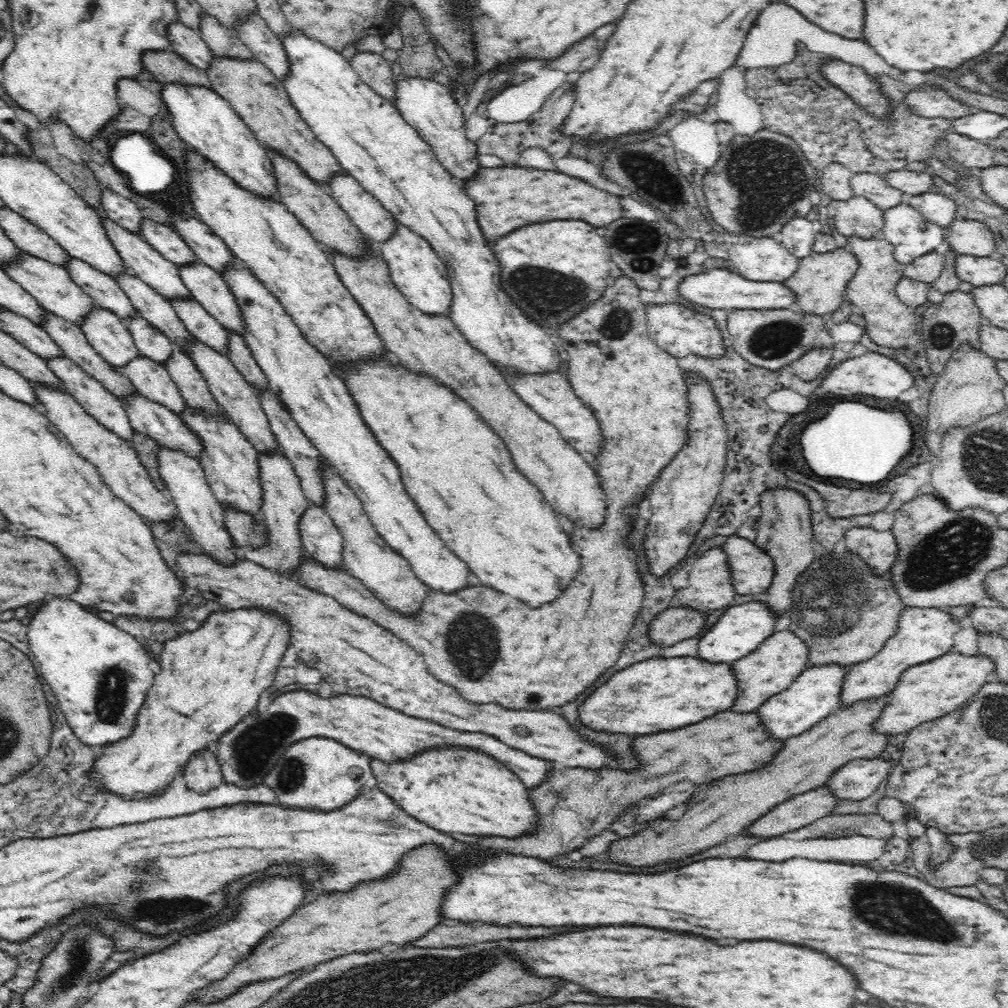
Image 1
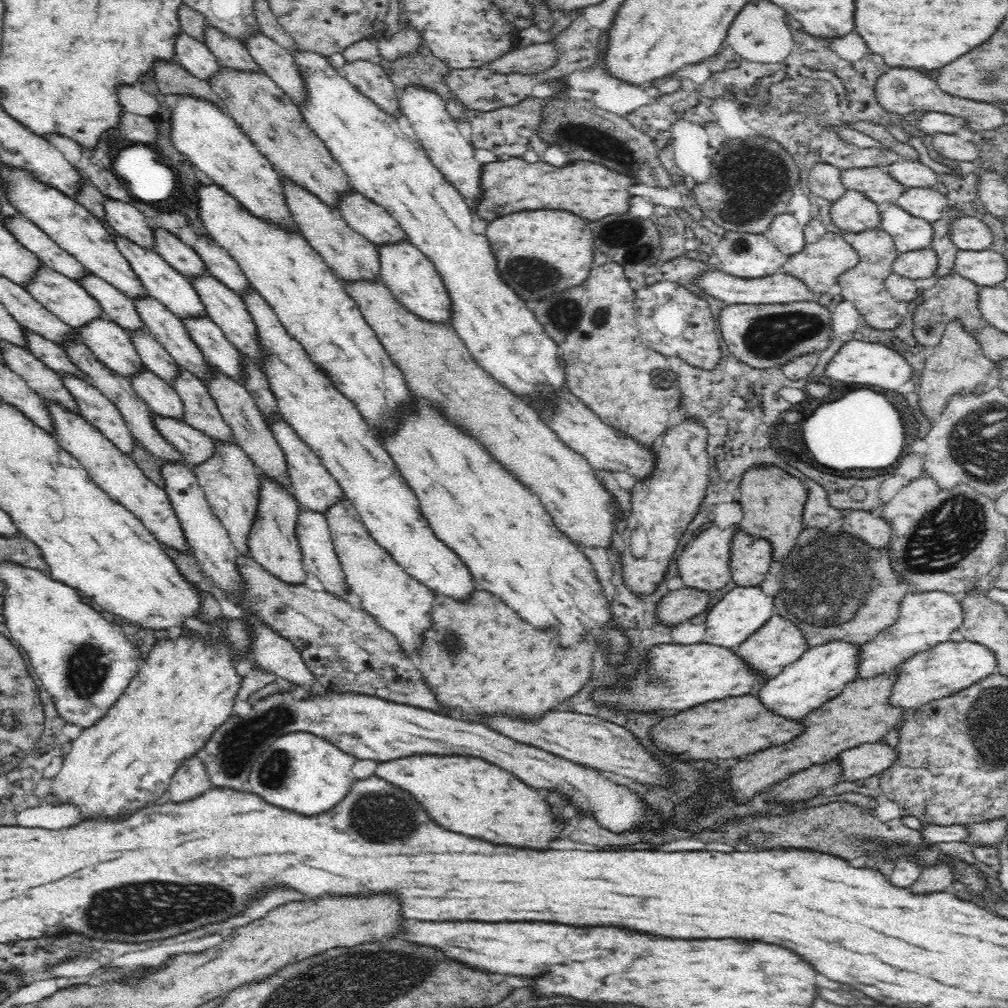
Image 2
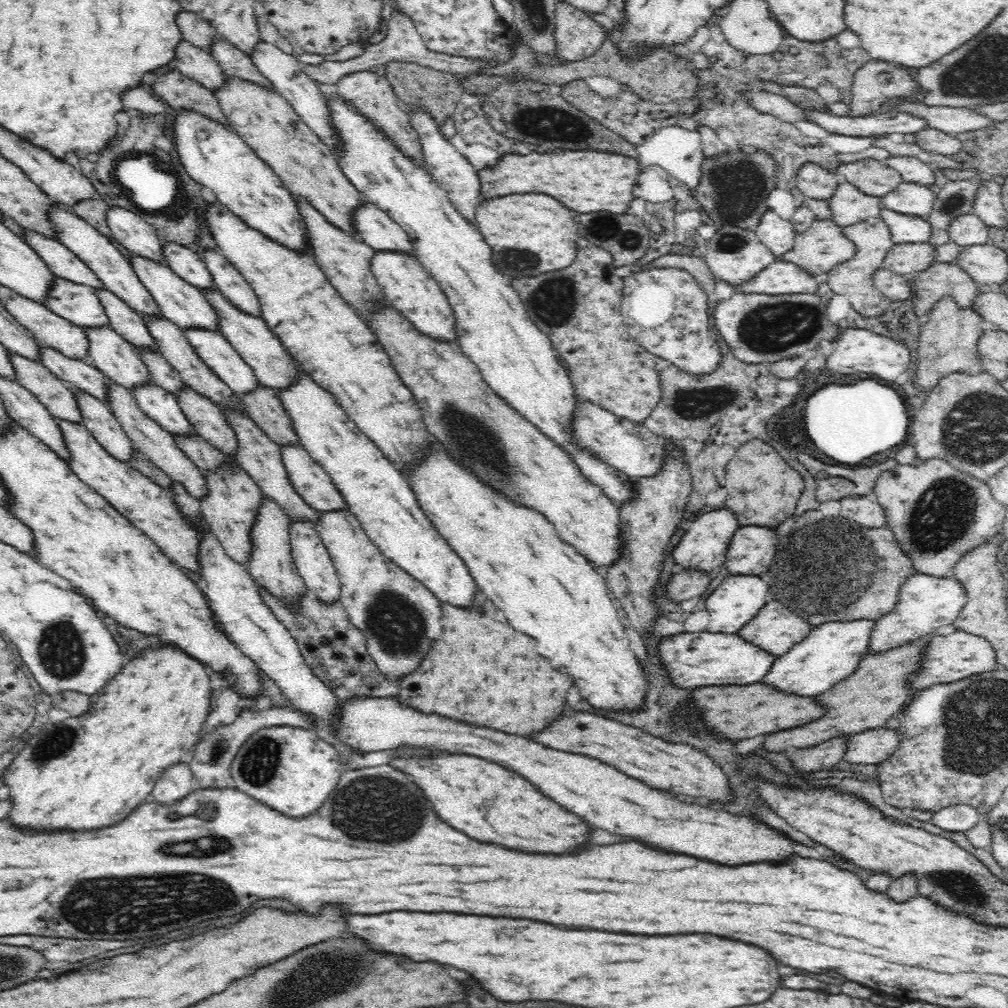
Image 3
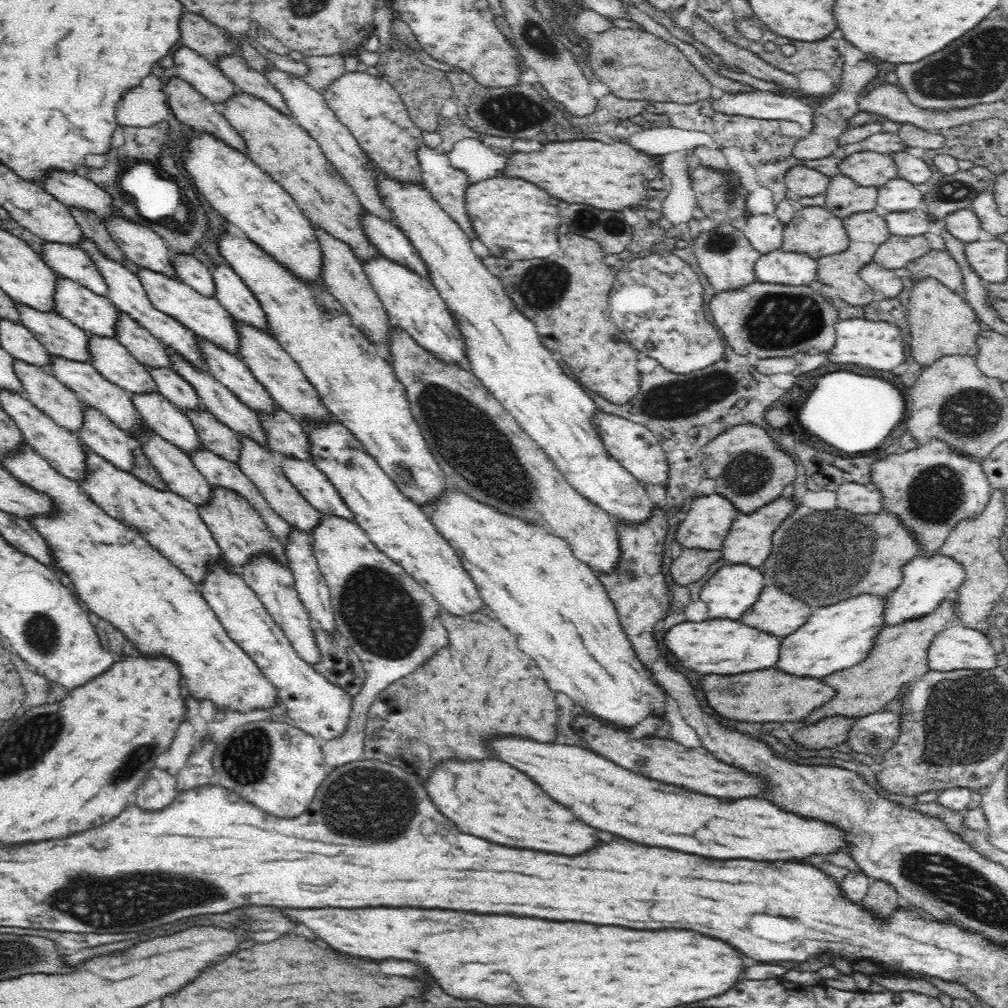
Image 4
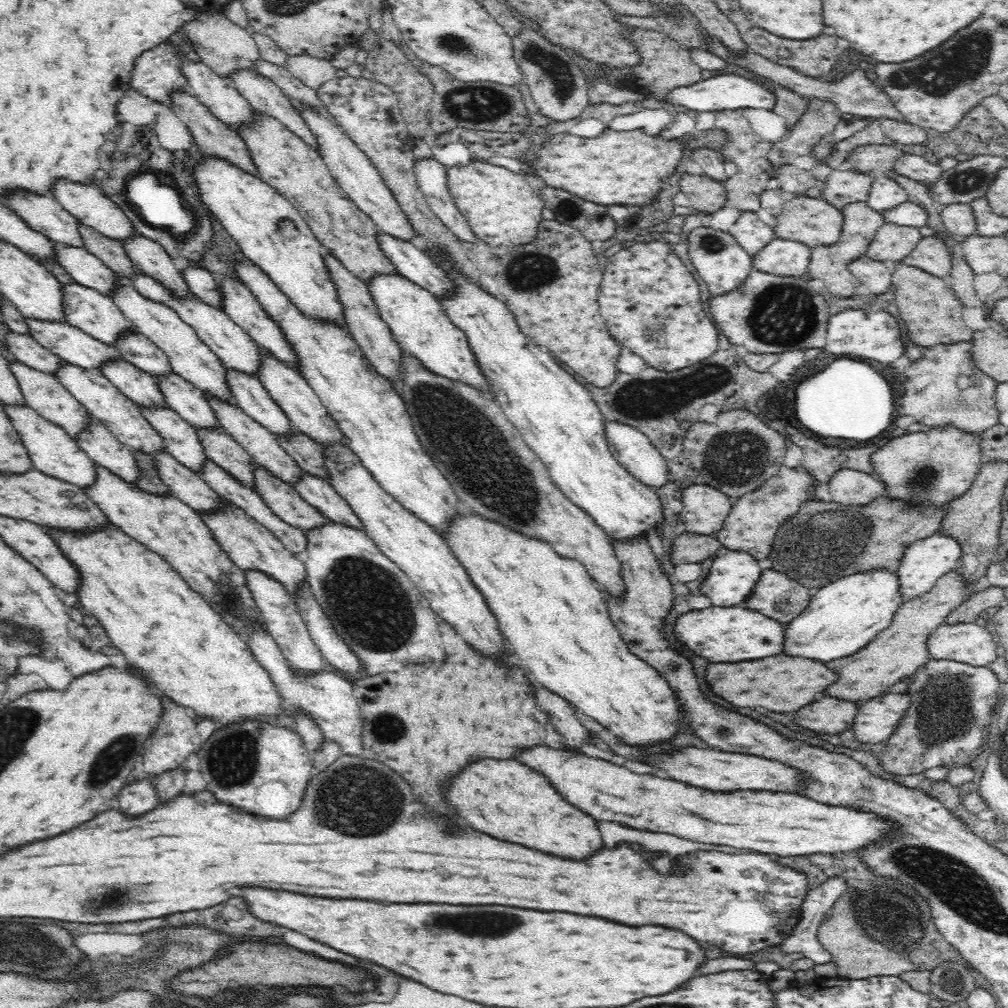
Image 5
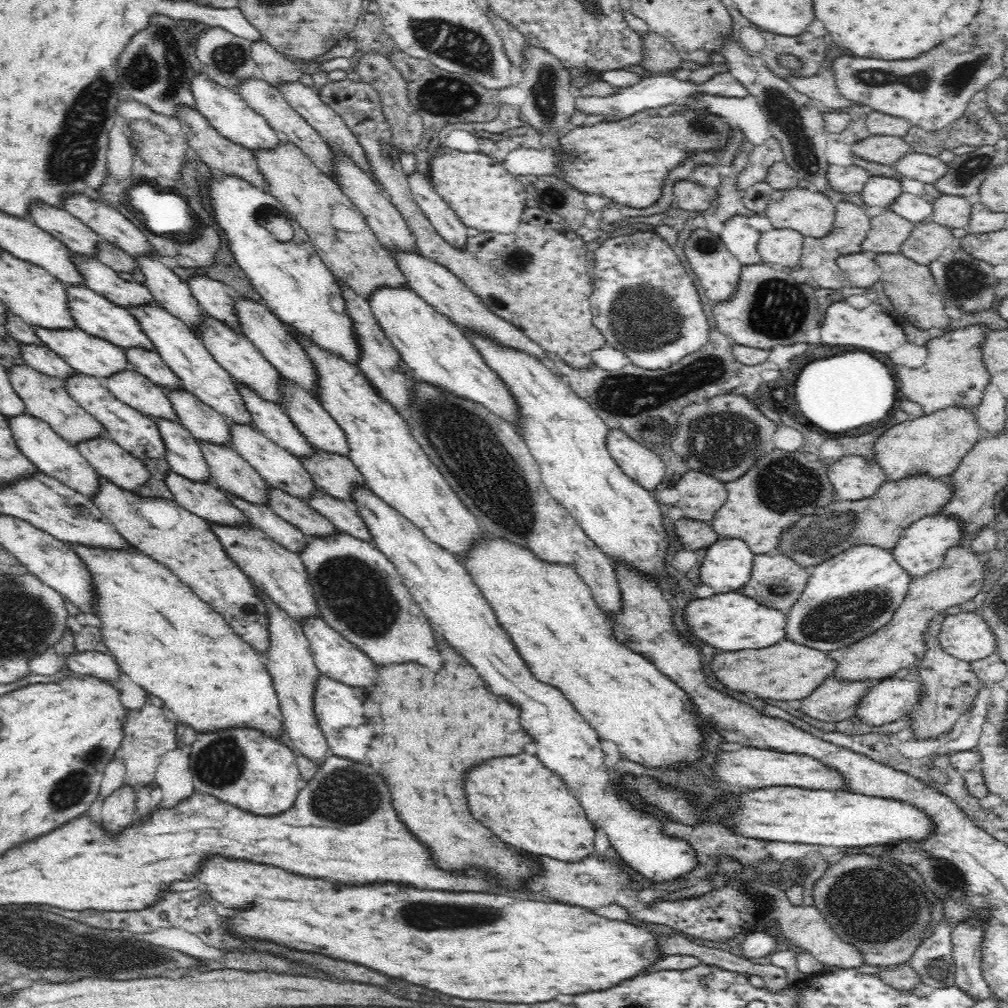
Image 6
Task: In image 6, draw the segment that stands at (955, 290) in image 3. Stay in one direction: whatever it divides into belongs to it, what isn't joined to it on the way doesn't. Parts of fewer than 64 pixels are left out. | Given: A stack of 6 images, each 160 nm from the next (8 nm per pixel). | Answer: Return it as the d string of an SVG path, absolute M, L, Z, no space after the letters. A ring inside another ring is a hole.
M936 222L914 223L910 236L902 242L900 252L923 266L928 266L944 248L953 246L952 229Z

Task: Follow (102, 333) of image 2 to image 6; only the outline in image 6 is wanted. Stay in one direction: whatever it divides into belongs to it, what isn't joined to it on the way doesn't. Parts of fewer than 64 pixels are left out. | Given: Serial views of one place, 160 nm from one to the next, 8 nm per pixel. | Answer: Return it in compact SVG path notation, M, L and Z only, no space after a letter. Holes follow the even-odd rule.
M124 370L104 378L104 386L113 397L155 420L179 422L178 413L163 387L156 386L134 370Z

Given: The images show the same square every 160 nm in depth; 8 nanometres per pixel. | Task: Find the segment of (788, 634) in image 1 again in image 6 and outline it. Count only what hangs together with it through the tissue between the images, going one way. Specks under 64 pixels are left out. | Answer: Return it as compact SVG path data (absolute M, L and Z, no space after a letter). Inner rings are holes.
M753 554L751 574L742 593L786 611L800 596L808 577L809 569L784 554Z

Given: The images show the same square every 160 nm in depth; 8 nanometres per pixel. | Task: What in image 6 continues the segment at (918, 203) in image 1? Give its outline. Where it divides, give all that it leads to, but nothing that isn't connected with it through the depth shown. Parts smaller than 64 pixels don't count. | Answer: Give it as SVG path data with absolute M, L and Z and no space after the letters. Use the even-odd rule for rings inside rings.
M869 176L860 192L868 207L887 209L902 192L900 181L890 176Z

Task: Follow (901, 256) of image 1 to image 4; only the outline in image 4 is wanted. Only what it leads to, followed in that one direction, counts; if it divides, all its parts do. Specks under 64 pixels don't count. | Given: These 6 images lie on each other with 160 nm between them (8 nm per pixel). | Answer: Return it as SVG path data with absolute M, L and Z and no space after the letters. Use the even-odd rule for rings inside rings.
M925 208L888 212L883 217L889 232L896 236L922 236L930 230L931 218Z

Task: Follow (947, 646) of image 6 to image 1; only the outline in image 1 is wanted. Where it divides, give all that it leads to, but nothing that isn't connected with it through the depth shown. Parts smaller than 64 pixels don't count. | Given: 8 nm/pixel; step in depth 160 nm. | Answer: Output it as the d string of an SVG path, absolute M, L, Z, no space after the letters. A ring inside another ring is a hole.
M954 650L909 666L900 674L900 680L891 693L891 700L876 722L876 731L888 733L888 736L904 734L922 722L936 720L960 708L962 704L966 704L968 698L972 698L984 686L988 674L995 668L994 661L984 653L965 655Z

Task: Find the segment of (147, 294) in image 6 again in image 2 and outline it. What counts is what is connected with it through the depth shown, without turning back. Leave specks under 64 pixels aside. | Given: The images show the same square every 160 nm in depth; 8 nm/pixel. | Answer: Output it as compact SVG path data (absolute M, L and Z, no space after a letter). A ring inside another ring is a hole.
M12 217L8 218L4 224L18 242L36 254L48 269L76 281L90 274L76 257L60 248L29 219Z

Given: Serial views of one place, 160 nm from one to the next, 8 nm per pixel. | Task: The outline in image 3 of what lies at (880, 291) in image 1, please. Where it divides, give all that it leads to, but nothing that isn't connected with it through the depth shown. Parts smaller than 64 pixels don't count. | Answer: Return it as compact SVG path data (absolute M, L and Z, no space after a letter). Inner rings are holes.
M874 218L873 220L856 222L852 226L846 226L846 228L843 228L843 234L854 244L856 251L852 258L846 259L846 262L840 262L840 264L832 266L822 279L828 283L828 286L836 294L846 295L852 309L856 310L858 314L865 317L882 315L890 308L892 300L872 285L872 274L882 267L885 254L895 244L891 240L889 227L881 218Z

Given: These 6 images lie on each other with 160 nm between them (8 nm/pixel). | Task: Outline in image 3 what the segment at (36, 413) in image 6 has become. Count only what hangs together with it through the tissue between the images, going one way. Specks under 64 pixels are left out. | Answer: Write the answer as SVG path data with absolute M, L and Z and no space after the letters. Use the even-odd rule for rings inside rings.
M9 353L16 378L29 390L57 420L79 424L82 419L75 394L66 382L57 378L41 362L28 360L19 354Z

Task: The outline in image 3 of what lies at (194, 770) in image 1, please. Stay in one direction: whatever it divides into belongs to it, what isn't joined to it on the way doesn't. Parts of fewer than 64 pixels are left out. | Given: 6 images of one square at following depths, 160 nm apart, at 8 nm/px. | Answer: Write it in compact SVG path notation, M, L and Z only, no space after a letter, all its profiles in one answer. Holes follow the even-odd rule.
M178 762L160 773L159 778L154 781L147 800L172 805L177 800L184 798L184 795L200 788L201 786L194 780L189 766L186 763Z

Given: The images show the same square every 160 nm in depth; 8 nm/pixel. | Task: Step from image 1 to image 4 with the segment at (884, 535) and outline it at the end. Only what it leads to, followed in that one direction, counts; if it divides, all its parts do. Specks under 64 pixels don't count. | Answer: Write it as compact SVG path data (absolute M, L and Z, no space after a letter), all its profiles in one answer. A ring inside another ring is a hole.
M842 482L836 488L837 506L862 516L883 510L883 495L878 487L868 488L860 482Z

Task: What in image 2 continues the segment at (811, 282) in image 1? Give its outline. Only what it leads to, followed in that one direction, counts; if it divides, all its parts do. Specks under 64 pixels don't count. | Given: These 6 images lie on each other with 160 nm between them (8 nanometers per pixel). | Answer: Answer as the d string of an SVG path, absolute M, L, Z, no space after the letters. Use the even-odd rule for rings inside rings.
M827 231L816 242L805 242L800 251L790 255L782 264L781 271L796 275L819 296L834 291L838 276L856 266L858 262L858 253L846 239L843 239L842 234Z

